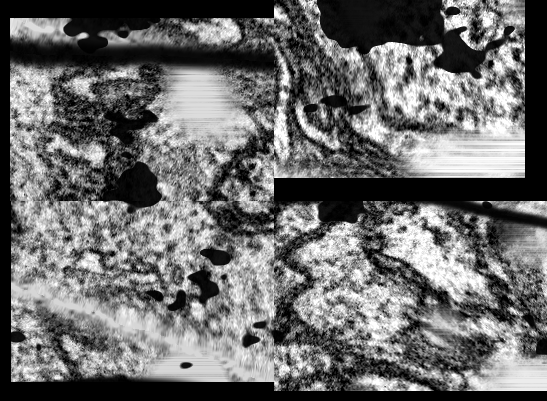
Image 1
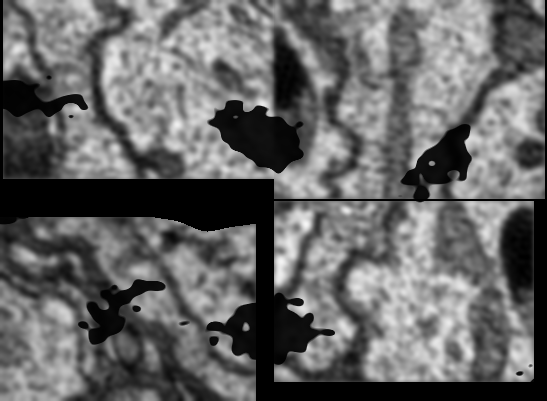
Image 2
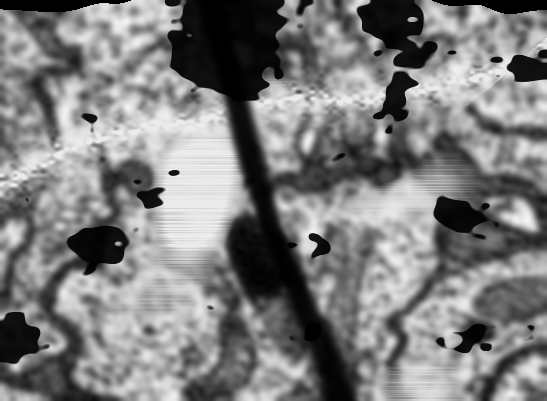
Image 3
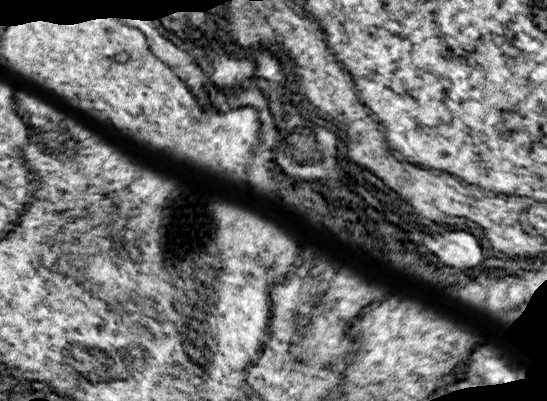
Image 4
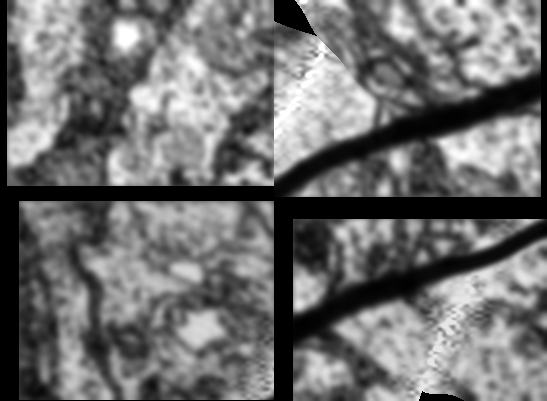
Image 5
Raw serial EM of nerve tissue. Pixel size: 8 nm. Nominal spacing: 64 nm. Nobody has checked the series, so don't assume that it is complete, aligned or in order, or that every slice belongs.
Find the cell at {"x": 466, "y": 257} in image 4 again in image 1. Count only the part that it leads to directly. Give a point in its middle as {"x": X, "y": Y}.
{"x": 221, "y": 30}

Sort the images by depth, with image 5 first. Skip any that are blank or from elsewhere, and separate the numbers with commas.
5, 1, 4, 3, 2

